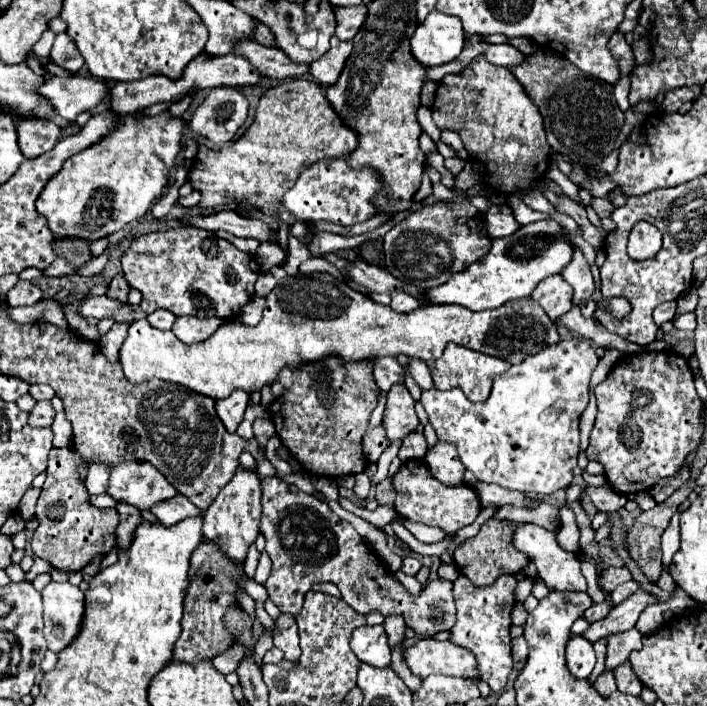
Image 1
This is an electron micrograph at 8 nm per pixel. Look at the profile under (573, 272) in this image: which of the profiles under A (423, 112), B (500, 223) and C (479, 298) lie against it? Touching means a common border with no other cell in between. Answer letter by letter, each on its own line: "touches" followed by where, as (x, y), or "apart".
A: apart
B: apart
C: touches (570, 245)

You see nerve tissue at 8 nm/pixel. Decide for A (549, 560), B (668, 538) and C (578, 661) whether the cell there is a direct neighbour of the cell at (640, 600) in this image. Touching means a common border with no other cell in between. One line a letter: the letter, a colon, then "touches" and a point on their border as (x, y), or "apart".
A: apart
B: apart
C: touches (586, 639)

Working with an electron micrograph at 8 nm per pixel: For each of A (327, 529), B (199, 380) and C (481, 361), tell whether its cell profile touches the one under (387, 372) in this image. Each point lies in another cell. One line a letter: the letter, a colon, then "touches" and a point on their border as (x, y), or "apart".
A: apart
B: touches (384, 356)
C: apart

